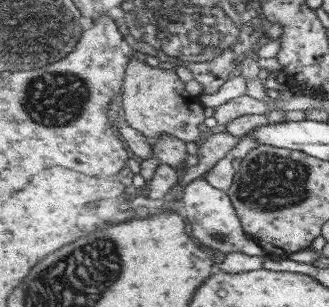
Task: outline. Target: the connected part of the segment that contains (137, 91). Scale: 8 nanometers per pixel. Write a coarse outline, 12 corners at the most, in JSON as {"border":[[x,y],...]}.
{"border":[[130,55],[119,103],[152,141],[200,139],[206,119],[174,67]]}

